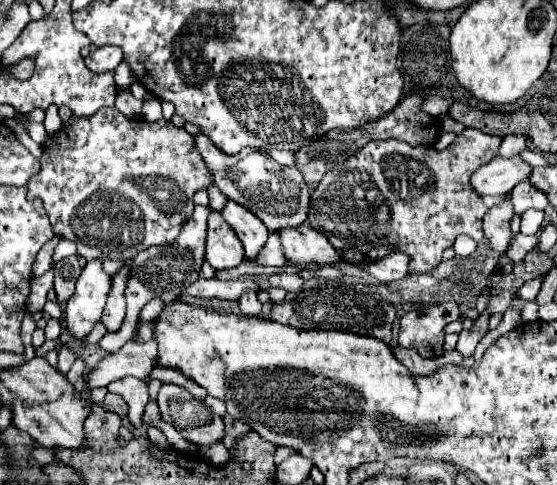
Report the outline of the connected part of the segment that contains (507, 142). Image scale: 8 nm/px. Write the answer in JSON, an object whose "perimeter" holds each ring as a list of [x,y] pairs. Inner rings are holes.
{"perimeter":[[[507,135],[507,137],[503,137],[503,143],[497,151],[497,157],[515,157],[515,155],[519,155],[521,149],[525,149],[525,137]]]}

